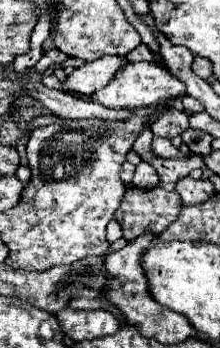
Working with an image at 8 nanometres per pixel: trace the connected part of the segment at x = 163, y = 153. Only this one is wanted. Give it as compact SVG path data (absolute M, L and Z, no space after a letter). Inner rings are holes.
M154 137L154 141L152 141L152 151L154 151L158 157L164 157L164 159L184 157L184 155L180 153L180 149L170 143L170 139L160 139L160 137Z

